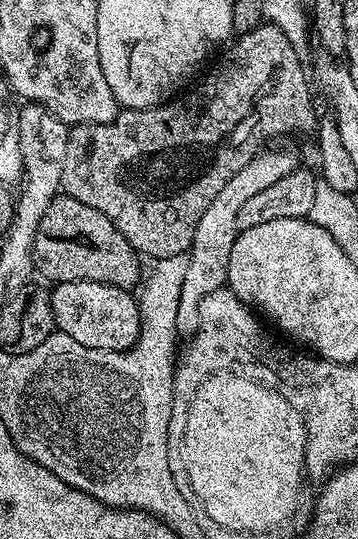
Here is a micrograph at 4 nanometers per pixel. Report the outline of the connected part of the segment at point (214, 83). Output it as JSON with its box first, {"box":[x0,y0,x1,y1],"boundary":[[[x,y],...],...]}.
{"box":[61,21,315,260],"boundary":[[[262,21],[246,34],[239,34],[236,40],[238,44],[227,53],[226,59],[219,61],[218,72],[208,76],[206,83],[200,84],[198,91],[192,92],[187,97],[186,107],[181,107],[178,101],[167,101],[161,107],[145,107],[139,111],[122,109],[110,123],[80,124],[69,128],[66,167],[63,169],[61,190],[84,205],[92,205],[92,209],[100,209],[100,213],[108,216],[116,225],[116,229],[124,233],[124,237],[134,246],[139,256],[150,255],[151,260],[185,256],[196,233],[196,225],[200,217],[204,217],[204,209],[212,205],[212,197],[216,197],[216,193],[220,193],[220,189],[224,189],[224,185],[228,185],[228,181],[232,181],[232,177],[236,177],[236,173],[240,173],[240,169],[244,169],[244,165],[248,165],[248,161],[252,161],[252,157],[256,157],[258,152],[269,144],[266,142],[276,138],[277,135],[290,135],[294,130],[306,131],[310,126],[311,128],[315,126],[314,103],[310,100],[312,83],[307,72],[306,75],[302,72],[302,63],[298,60],[299,50],[290,43],[285,33],[276,24]]]}

